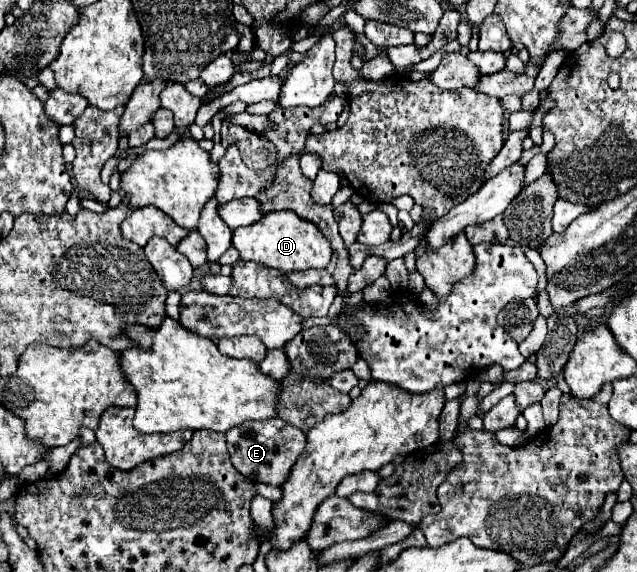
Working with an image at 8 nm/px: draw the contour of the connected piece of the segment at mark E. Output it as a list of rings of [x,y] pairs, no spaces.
[[[281,418],[261,420],[261,422],[245,422],[227,432],[227,446],[231,454],[231,462],[243,476],[253,482],[263,482],[271,486],[281,486],[301,452],[305,450],[305,434],[293,424],[283,422]]]

